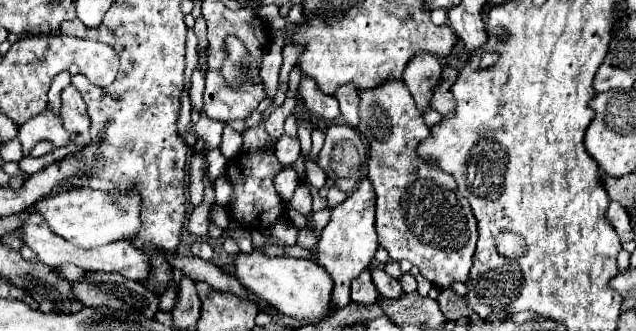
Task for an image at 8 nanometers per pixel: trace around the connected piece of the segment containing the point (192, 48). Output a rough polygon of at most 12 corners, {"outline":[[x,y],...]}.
{"outline":[[188,31],[186,43],[186,85],[198,65],[196,35]]}

